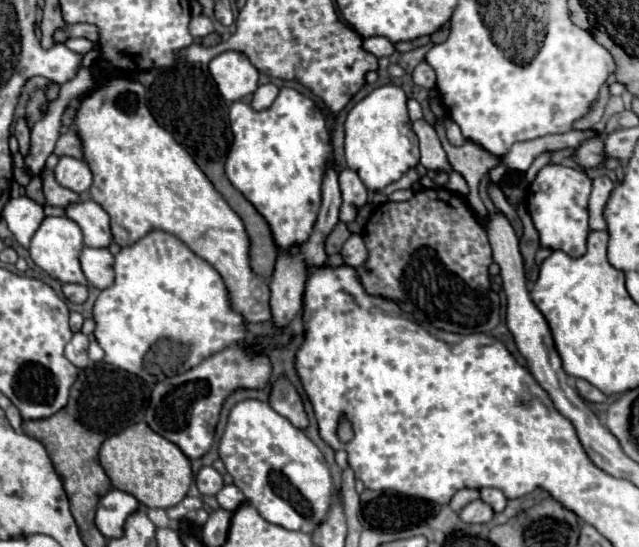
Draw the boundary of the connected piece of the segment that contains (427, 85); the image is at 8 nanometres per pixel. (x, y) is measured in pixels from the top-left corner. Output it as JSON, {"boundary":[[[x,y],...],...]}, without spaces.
{"boundary":[[[422,61],[422,63],[416,65],[416,69],[414,69],[414,73],[412,73],[412,79],[414,79],[416,85],[420,85],[420,87],[424,87],[424,89],[434,89],[434,87],[436,87],[434,69],[432,69],[426,61]]]}

